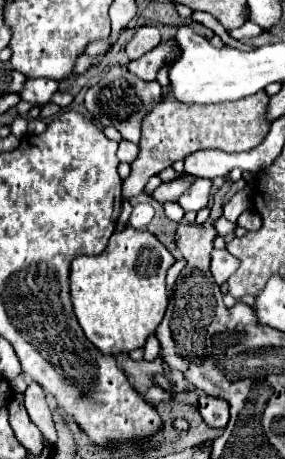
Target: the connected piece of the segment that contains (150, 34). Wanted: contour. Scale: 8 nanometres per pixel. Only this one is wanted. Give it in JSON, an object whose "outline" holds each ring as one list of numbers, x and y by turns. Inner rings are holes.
{"outline":[[142,26,134,34,134,38,126,44,126,56,130,60,138,60,158,44,160,44,160,30,156,26]]}

